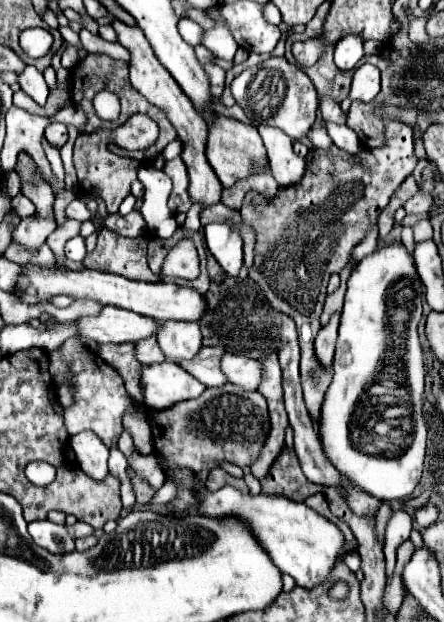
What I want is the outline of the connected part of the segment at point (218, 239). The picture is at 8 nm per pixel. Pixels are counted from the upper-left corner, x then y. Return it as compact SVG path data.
M208 223L204 227L204 237L210 253L224 269L226 275L238 277L242 267L242 239L236 227L226 227L226 223Z

